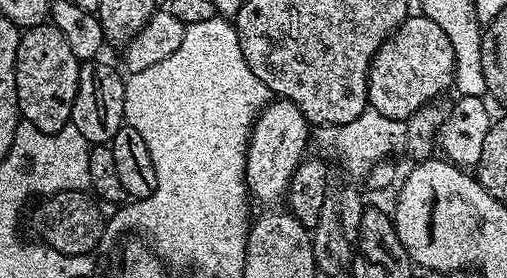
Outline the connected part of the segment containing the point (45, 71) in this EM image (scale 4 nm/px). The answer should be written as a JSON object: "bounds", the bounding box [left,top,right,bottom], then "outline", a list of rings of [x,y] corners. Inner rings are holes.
{"bounds":[16,21,80,135],"outline":[[[47,21],[21,32],[16,53],[16,97],[21,118],[51,135],[70,123],[72,105],[78,92],[80,60],[72,53],[64,33]]]}

